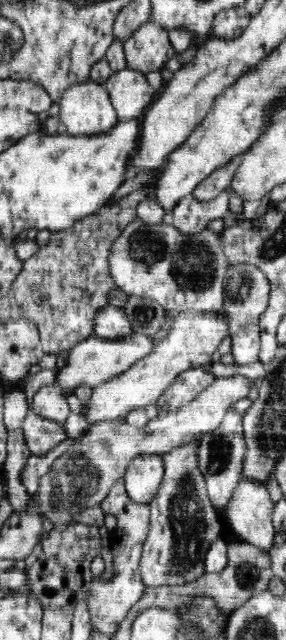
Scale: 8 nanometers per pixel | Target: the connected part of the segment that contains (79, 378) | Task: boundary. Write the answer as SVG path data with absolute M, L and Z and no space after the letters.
M132 332L124 338L114 339L114 342L110 342L110 339L100 338L95 334L88 336L69 349L66 365L56 374L55 386L64 395L71 395L74 394L74 390L78 386L86 384L88 388L92 389L99 383L106 382L110 378L126 372L131 365L136 364L141 358L148 357L148 354L153 353L154 348L156 348L148 335Z

